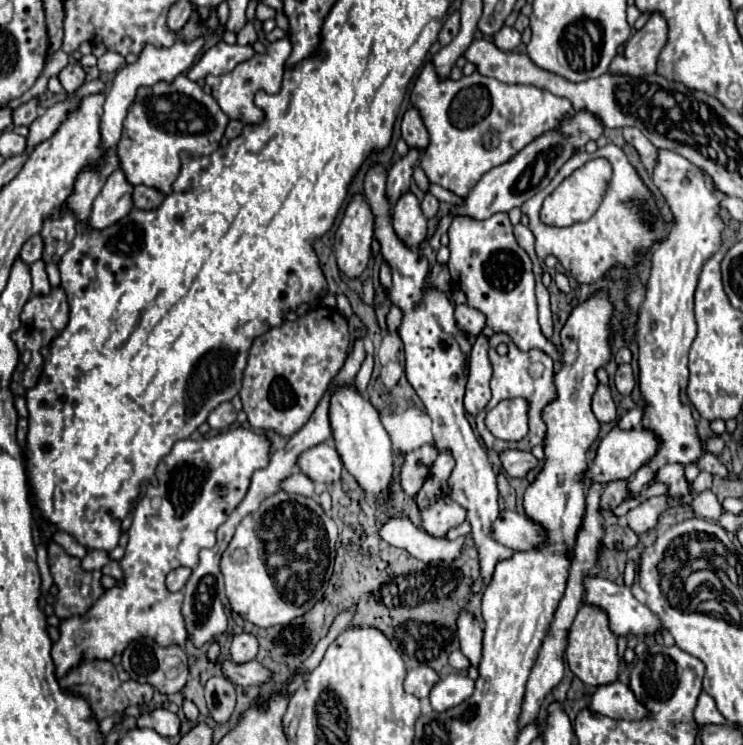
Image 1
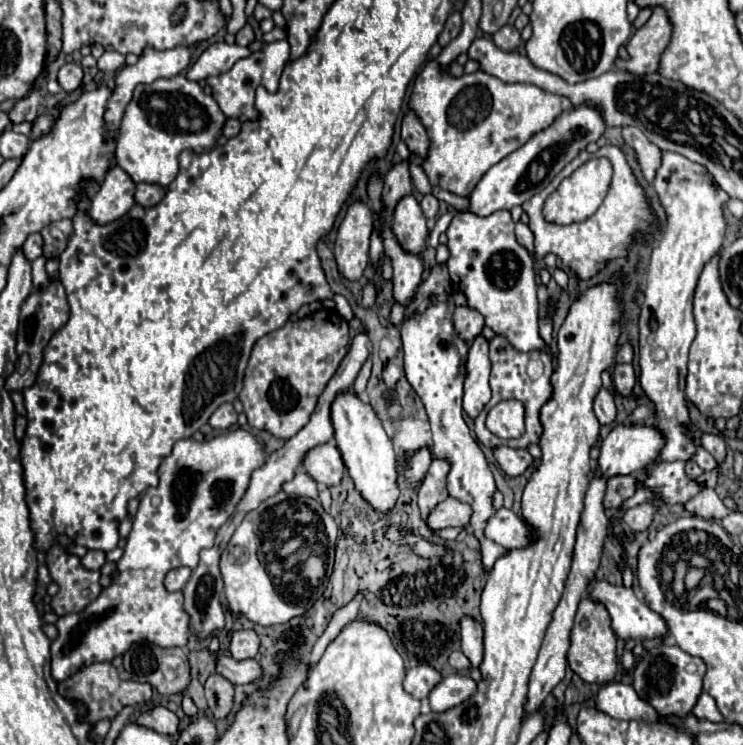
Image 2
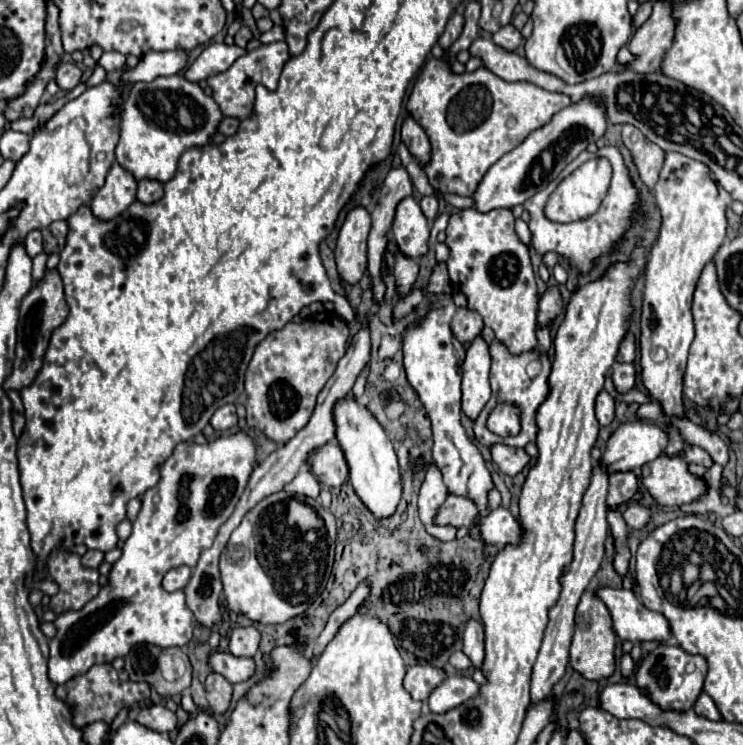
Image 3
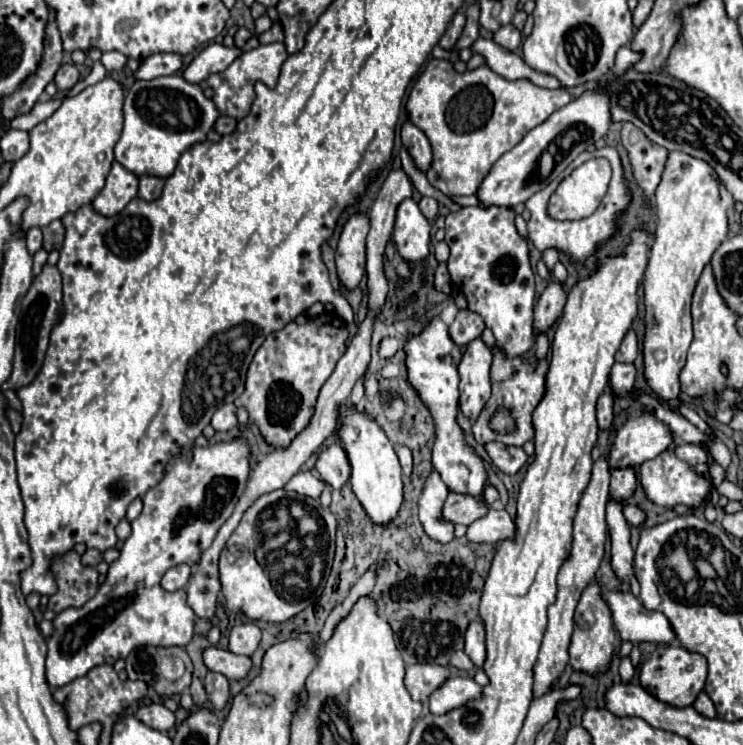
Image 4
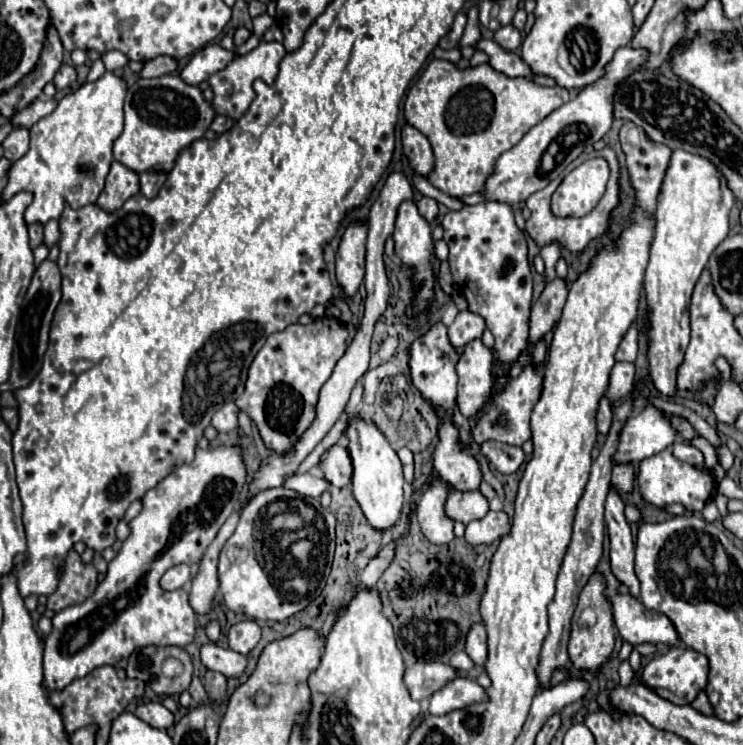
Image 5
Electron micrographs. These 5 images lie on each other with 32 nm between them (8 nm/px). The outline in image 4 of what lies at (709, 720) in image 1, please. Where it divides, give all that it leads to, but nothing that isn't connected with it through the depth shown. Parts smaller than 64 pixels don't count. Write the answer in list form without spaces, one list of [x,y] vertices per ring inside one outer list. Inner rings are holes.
[[[702,692],[702,694],[696,698],[694,710],[698,710],[700,714],[716,714],[716,708],[714,708],[714,704],[712,704],[712,700],[710,700],[710,696],[708,696],[706,692]]]

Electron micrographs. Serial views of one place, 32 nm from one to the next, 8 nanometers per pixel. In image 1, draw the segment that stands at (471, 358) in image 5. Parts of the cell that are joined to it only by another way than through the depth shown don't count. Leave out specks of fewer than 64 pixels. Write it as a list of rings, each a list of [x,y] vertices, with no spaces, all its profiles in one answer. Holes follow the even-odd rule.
[[[480,334],[470,352],[470,372],[464,398],[464,408],[468,414],[476,416],[490,402],[490,378],[492,364],[488,360],[488,338]]]

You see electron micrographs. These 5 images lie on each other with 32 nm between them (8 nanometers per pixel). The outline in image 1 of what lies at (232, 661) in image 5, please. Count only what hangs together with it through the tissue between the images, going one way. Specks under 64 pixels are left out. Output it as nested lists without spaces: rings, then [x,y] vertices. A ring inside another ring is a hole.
[[[252,660],[248,664],[224,662],[222,670],[234,684],[240,686],[262,686],[272,680],[272,672],[266,666],[262,666],[258,660]]]

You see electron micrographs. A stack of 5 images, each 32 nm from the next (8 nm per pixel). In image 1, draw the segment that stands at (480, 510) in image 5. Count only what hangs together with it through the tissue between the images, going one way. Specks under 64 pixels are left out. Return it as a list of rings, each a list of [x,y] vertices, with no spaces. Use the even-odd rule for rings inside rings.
[[[442,498],[426,508],[420,508],[422,530],[434,538],[444,538],[450,528],[460,526],[464,520],[464,508],[460,508],[460,504],[456,504],[452,498]]]

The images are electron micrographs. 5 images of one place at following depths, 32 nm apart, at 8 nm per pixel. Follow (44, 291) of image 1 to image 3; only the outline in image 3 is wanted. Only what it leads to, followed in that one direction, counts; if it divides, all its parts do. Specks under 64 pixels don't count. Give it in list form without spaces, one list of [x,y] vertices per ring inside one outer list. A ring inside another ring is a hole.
[[[44,252],[34,258],[34,268],[32,268],[32,278],[34,278],[34,282],[40,282],[40,280],[44,278],[44,274],[46,274],[46,258],[48,258],[48,256],[46,256]]]

